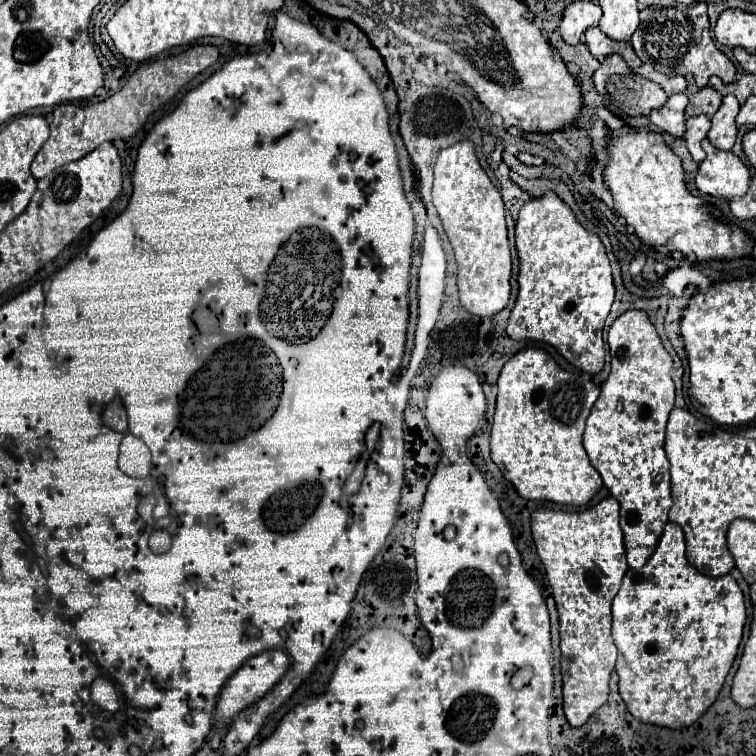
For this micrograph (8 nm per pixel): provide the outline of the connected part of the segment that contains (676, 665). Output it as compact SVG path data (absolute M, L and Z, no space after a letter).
M667 523L657 551L641 571L629 569L625 573L623 585L613 599L613 639L619 649L615 671L619 675L619 693L629 713L643 723L659 727L681 729L693 725L717 699L737 657L745 621L747 611L737 581L731 575L715 579L695 571L685 559L683 529Z

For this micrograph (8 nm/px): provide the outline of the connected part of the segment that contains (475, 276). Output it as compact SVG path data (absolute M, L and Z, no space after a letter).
M459 141L439 153L435 163L433 205L457 259L461 305L473 315L493 317L509 303L511 253L501 193L481 169L473 141Z

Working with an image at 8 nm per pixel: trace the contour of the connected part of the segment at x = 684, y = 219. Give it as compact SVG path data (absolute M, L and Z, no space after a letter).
M623 127L619 131L609 131L607 135L609 163L603 169L603 179L613 193L615 211L625 217L625 221L635 229L635 235L649 247L665 245L671 251L681 251L683 255L695 255L697 261L705 259L739 259L749 255L753 249L753 239L737 225L713 219L703 207L701 197L693 197L685 187L685 171L681 159L667 147L663 137L651 129L631 129Z

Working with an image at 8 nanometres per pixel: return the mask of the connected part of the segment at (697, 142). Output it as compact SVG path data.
M697 115L697 117L691 117L687 119L687 131L685 131L685 141L687 141L687 149L691 153L691 157L701 163L703 157L705 157L705 151L701 147L701 141L707 137L711 129L711 121L705 117L705 115Z

